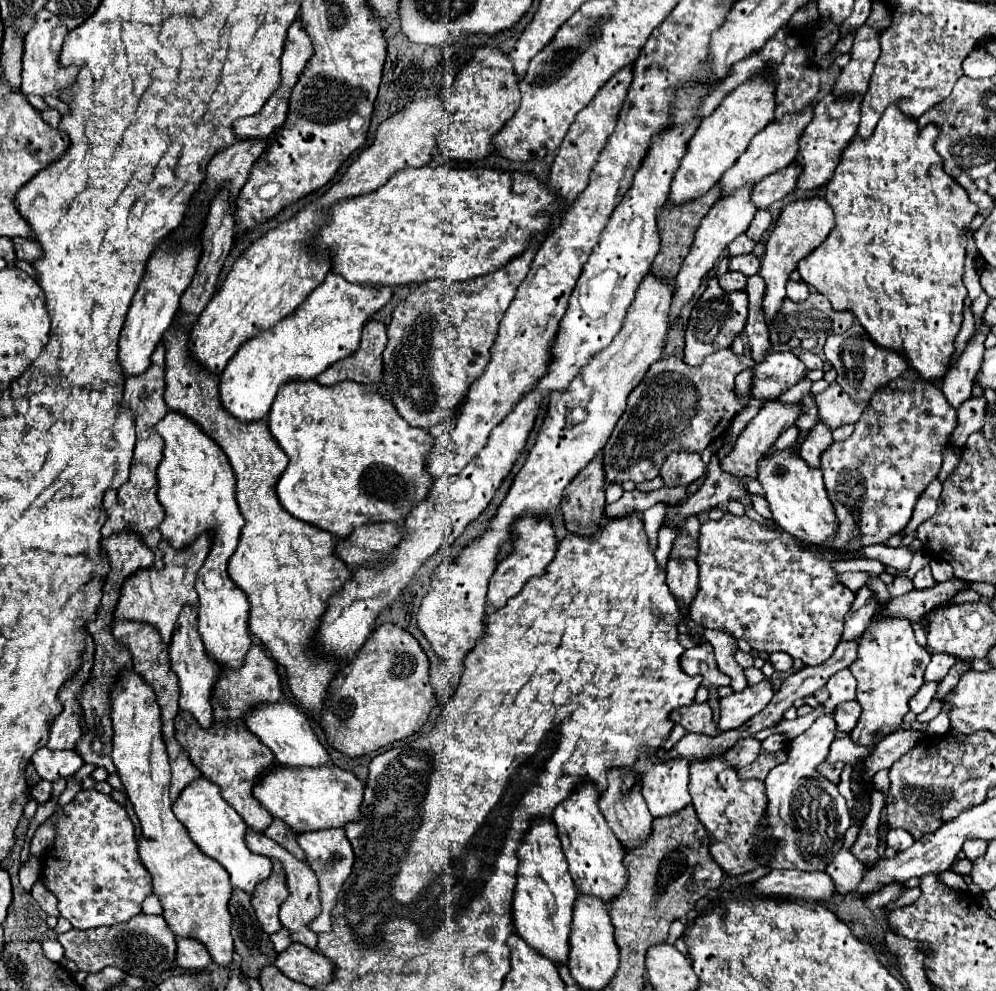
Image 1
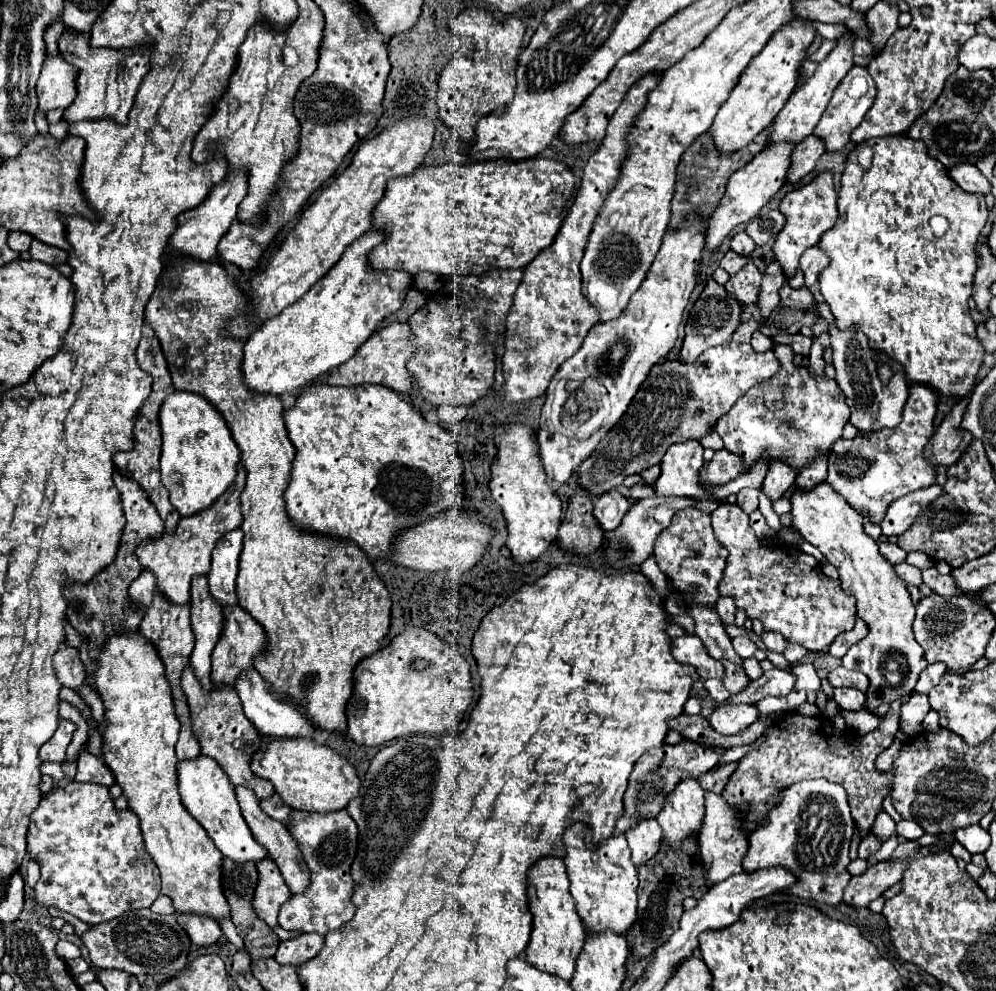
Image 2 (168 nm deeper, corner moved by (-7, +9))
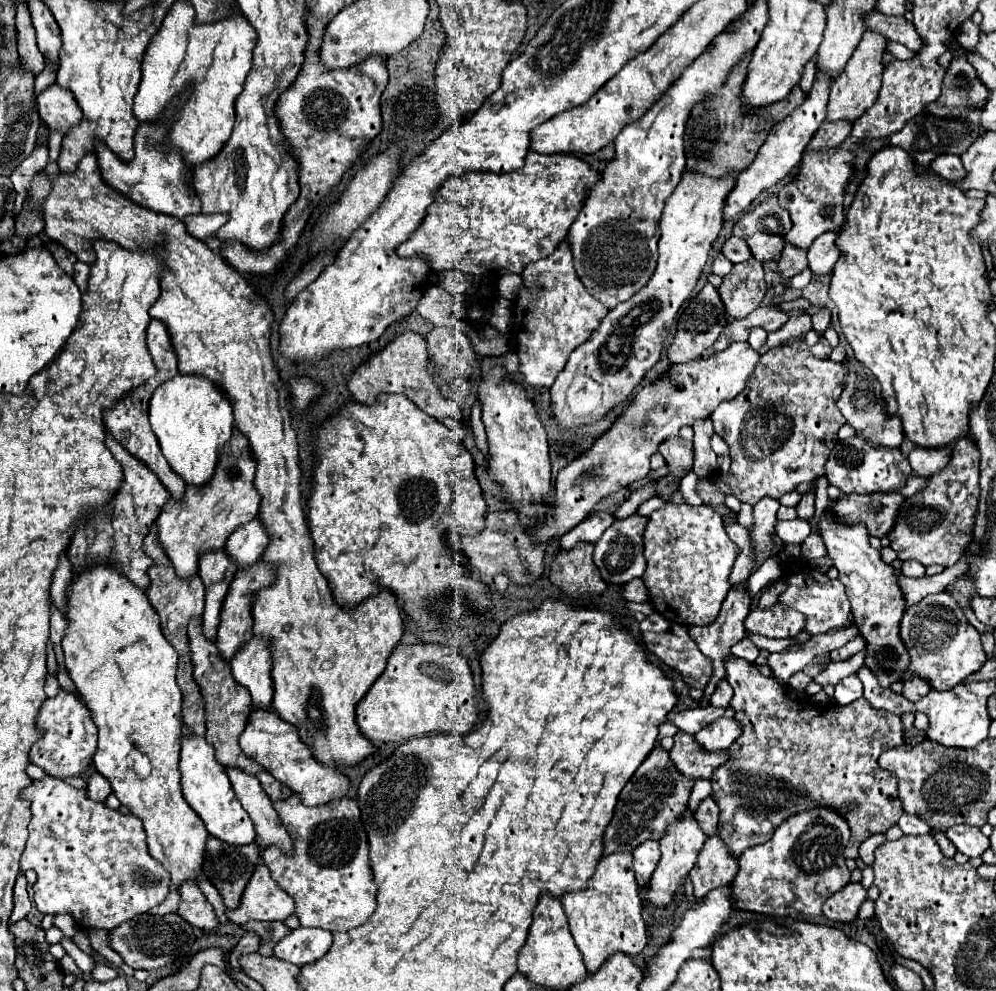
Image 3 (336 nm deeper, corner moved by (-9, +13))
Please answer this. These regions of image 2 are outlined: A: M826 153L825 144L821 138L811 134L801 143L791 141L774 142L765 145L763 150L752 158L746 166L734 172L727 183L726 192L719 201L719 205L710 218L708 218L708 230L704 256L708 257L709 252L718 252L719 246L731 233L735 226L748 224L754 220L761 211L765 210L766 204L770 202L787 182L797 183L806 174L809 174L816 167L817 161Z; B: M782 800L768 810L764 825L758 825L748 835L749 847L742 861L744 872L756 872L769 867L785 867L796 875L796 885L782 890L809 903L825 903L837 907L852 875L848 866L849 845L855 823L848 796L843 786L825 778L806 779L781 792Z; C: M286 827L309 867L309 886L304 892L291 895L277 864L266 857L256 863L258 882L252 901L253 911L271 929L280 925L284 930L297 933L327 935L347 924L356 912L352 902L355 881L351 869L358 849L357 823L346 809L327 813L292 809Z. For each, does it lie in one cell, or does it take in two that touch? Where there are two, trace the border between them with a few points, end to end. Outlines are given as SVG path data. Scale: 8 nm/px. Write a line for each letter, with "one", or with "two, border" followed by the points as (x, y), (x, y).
A: two, border (796, 143), (792, 149), (791, 163), (786, 173), (788, 181)
B: one
C: two, border (292, 895), (278, 909), (278, 924)

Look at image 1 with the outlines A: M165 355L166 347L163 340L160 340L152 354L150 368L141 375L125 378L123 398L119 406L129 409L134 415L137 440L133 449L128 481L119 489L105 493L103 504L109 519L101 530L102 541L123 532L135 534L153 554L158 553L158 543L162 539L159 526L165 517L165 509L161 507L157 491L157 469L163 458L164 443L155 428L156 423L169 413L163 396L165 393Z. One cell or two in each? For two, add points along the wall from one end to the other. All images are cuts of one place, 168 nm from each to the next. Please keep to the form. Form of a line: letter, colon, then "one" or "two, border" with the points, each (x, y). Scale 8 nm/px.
A: one

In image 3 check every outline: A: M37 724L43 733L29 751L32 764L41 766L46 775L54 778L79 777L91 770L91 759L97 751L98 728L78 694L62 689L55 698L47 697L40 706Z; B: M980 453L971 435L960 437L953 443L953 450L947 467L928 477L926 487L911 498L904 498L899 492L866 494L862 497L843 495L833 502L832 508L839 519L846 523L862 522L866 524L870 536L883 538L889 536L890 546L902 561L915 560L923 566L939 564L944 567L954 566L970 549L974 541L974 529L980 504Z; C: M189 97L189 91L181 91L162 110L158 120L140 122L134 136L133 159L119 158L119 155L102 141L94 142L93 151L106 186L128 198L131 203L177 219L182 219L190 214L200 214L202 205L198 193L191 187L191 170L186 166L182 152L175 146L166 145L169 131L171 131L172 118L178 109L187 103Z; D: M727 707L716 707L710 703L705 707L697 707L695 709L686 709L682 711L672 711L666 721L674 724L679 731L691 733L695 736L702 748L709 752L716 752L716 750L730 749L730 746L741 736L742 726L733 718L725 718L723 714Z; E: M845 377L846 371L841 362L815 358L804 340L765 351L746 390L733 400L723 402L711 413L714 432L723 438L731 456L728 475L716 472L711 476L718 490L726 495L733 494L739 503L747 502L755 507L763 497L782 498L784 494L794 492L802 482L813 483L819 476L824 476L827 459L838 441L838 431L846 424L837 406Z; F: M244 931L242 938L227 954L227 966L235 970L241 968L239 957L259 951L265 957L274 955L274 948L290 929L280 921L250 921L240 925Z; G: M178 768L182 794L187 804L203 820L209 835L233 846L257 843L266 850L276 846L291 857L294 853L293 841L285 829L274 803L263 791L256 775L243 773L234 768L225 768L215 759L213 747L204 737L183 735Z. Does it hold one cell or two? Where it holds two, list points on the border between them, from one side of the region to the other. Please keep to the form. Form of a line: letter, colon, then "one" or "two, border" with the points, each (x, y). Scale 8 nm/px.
A: one
B: two, border (906, 499), (898, 511), (897, 519), (889, 535)
C: one
D: two, border (723, 716), (717, 717), (693, 734)
E: one
F: two, border (244, 933), (252, 931), (258, 937), (258, 950)
G: two, border (226, 769), (234, 796), (252, 821), (256, 842)

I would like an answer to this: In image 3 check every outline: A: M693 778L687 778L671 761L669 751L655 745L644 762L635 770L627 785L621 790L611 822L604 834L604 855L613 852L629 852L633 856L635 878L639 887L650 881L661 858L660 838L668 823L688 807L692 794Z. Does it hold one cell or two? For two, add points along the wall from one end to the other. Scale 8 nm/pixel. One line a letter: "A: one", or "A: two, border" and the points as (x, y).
A: two, border (659, 841), (654, 838), (648, 838), (640, 842), (632, 852)

